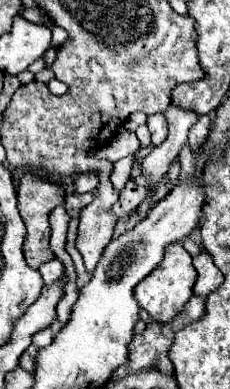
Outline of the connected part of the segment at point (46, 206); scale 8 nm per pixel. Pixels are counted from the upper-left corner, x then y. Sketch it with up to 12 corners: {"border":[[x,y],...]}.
{"border":[[26,172],[18,210],[26,224],[30,268],[54,258],[48,214],[64,204],[64,190]]}

